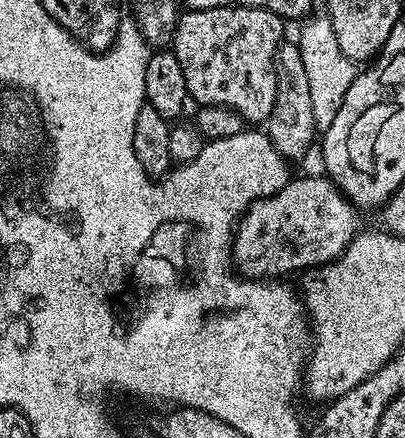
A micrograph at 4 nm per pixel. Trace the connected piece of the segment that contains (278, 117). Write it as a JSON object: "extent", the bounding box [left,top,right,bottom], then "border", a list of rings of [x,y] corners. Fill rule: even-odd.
{"extent":[265,42,317,163],"border":[[[284,42],[275,57],[275,70],[277,71],[277,98],[273,111],[265,122],[265,132],[273,143],[275,149],[288,162],[295,163],[306,157],[313,141],[317,139],[316,121],[311,113],[311,100],[309,99],[309,77],[304,75],[304,64],[298,44]]]}

